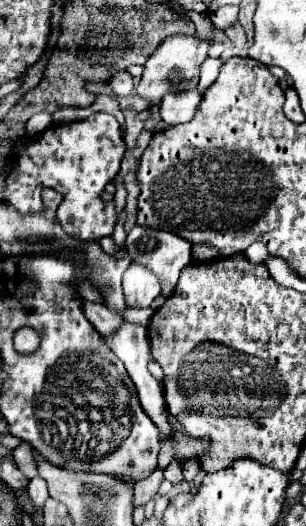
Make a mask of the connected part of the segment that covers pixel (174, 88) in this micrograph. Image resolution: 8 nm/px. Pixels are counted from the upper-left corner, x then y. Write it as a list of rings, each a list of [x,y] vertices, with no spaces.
[[[170,36],[166,38],[160,48],[148,58],[146,66],[144,66],[144,74],[140,84],[136,86],[136,94],[144,100],[148,100],[150,106],[160,104],[162,98],[168,92],[184,92],[184,90],[194,90],[198,86],[198,78],[200,78],[200,64],[206,60],[208,56],[208,48],[210,44],[204,40],[198,40],[194,36]]]

